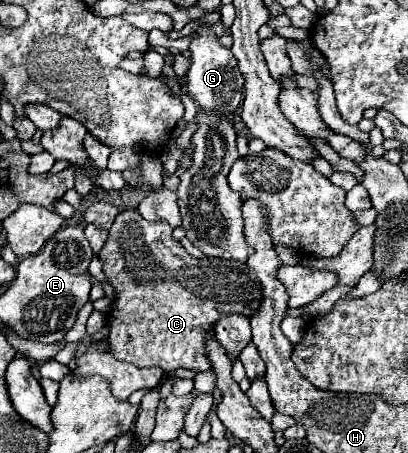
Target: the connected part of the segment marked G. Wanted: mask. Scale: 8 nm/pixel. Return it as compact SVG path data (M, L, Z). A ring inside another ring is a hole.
M201 25L197 31L197 37L191 41L191 67L187 73L187 93L195 103L205 111L215 113L233 113L241 103L243 93L243 79L237 69L237 59L233 57L231 49L225 49L219 43L219 37L205 25Z

